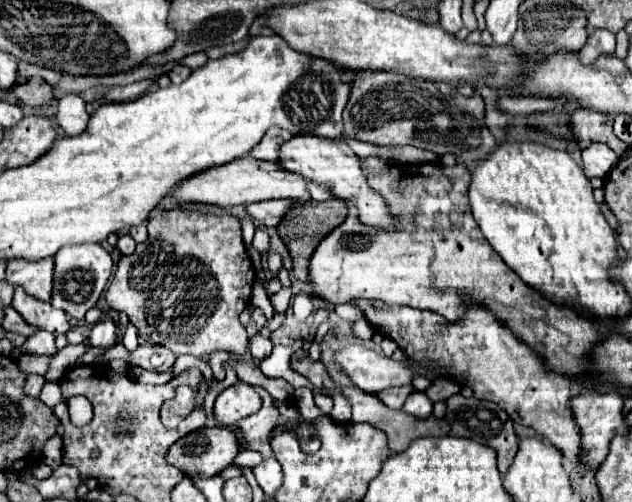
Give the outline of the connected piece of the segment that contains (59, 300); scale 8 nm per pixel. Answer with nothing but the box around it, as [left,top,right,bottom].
[52,242,112,320]

